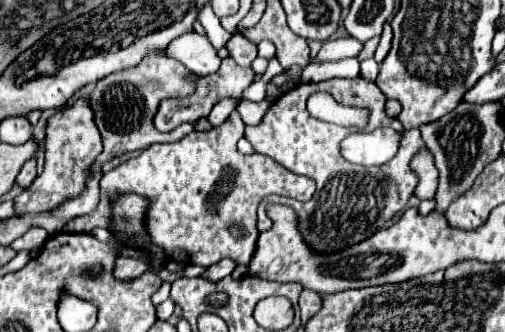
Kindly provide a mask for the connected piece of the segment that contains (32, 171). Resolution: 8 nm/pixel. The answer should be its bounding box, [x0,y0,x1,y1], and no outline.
[16,158,36,190]

